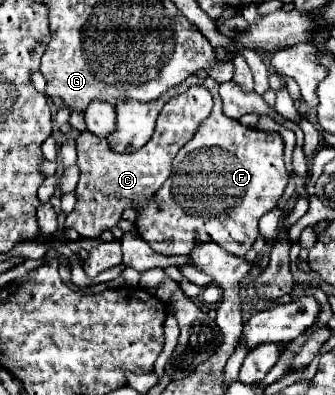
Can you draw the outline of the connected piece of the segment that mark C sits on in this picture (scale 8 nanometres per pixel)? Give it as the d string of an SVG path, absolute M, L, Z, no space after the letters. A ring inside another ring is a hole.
M191 86L187 92L171 98L163 106L151 140L131 154L117 154L111 150L107 138L99 138L87 130L81 132L77 136L77 166L81 170L81 178L75 188L77 204L65 220L65 228L77 230L83 238L99 238L103 232L117 226L123 210L145 206L169 178L173 158L191 140L191 136L195 136L195 130L203 124L207 114L211 114L211 108L211 92L203 86Z

